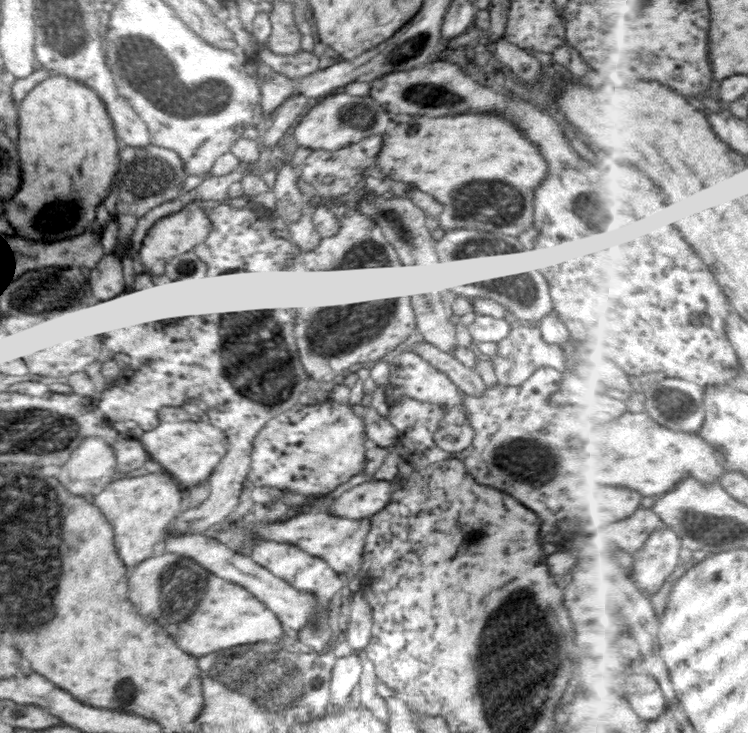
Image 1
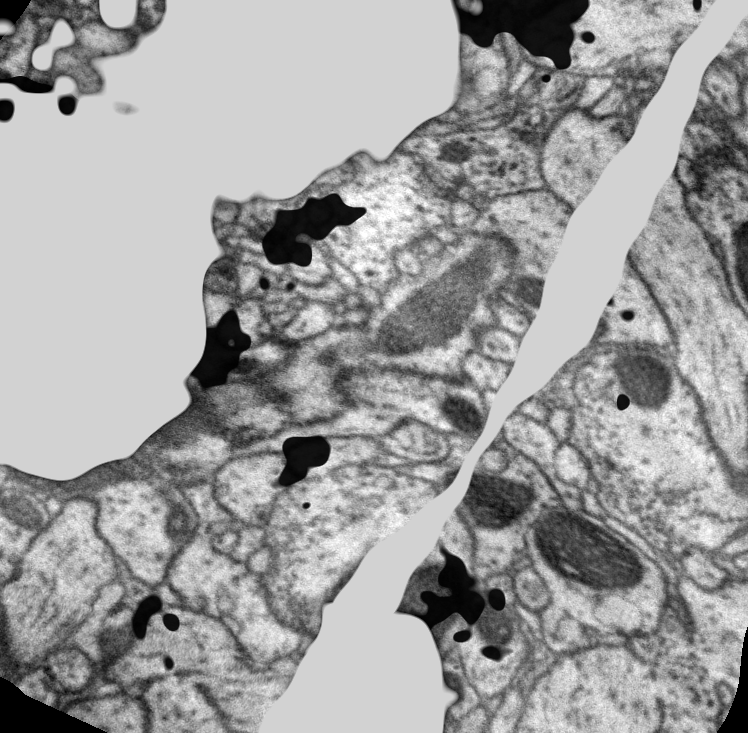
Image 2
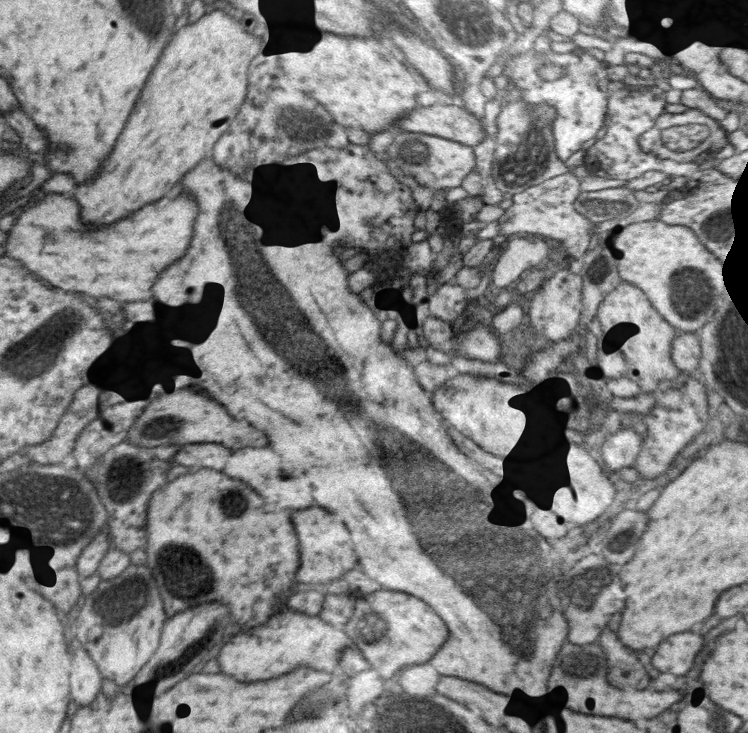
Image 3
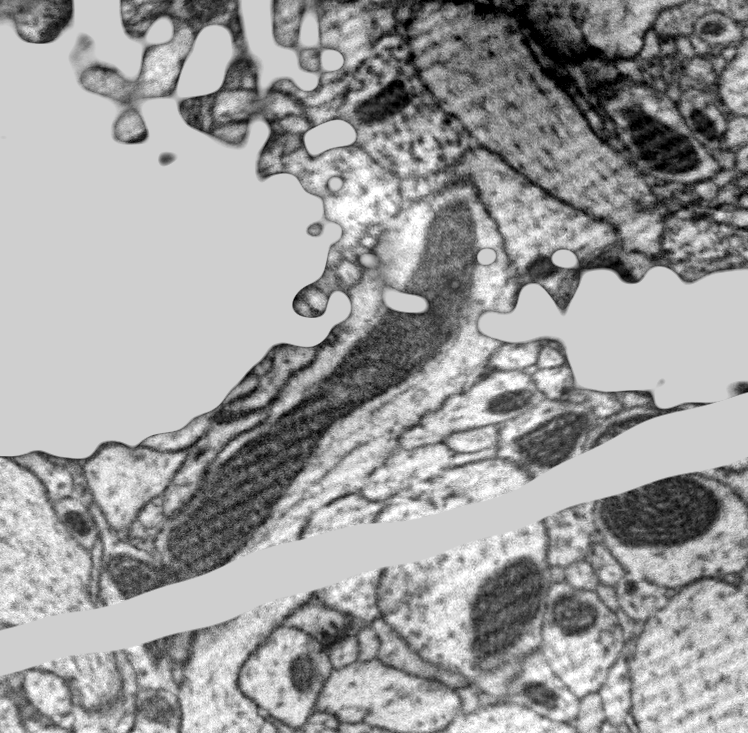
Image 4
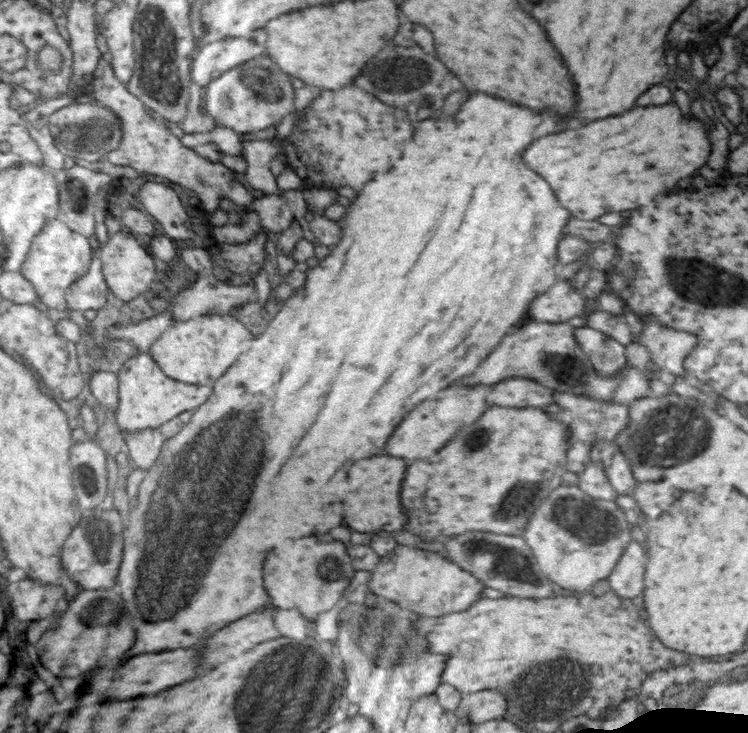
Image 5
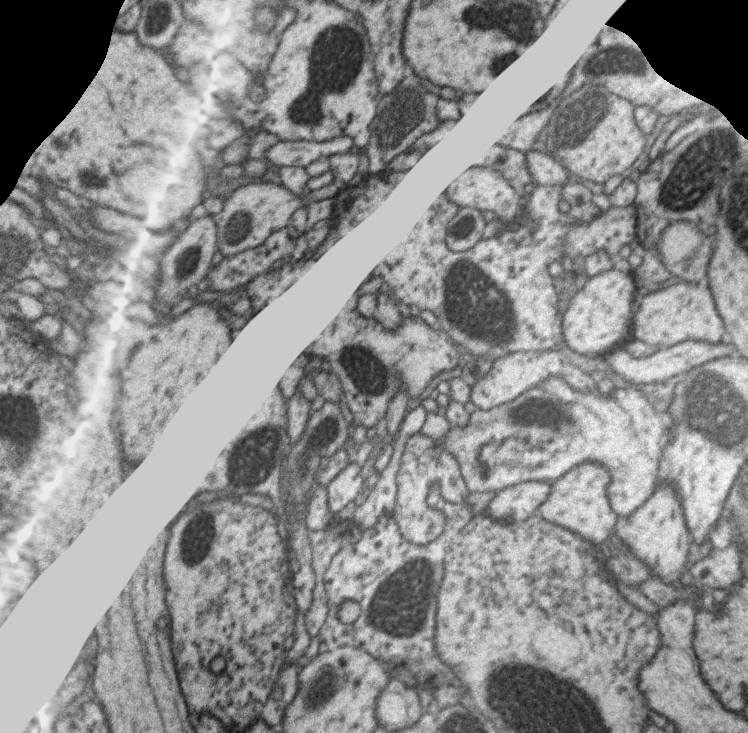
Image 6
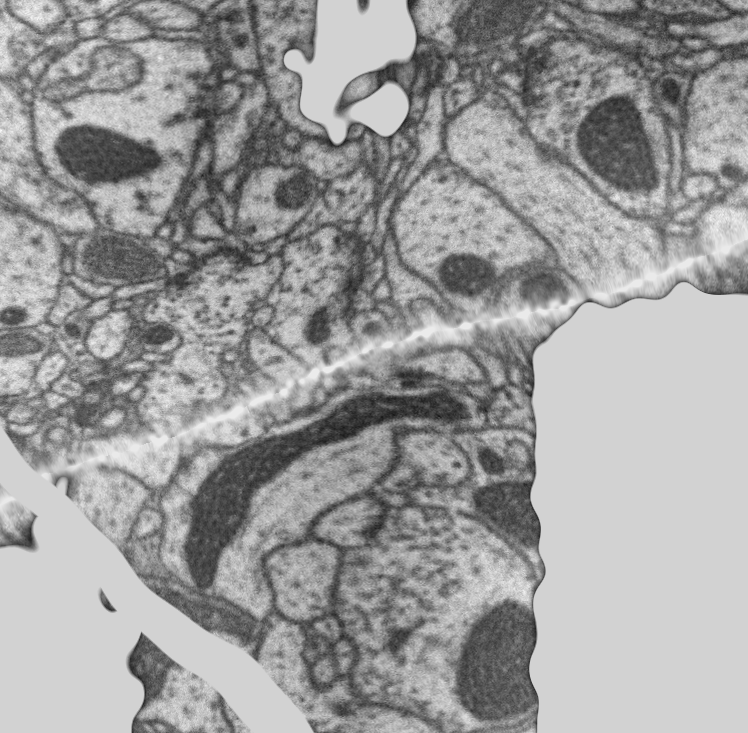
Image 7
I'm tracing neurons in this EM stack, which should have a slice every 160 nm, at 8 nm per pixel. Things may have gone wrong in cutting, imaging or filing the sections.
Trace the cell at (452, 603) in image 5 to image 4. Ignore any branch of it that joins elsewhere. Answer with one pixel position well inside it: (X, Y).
(367, 693)

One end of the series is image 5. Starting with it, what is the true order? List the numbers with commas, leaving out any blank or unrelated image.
5, 3, 4, 2, 7, 6, 1

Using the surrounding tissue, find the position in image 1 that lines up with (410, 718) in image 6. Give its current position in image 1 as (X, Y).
(628, 515)

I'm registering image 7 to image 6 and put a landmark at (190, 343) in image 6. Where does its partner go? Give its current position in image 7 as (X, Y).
(406, 216)

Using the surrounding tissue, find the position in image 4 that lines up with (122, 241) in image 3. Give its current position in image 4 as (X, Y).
(562, 210)

